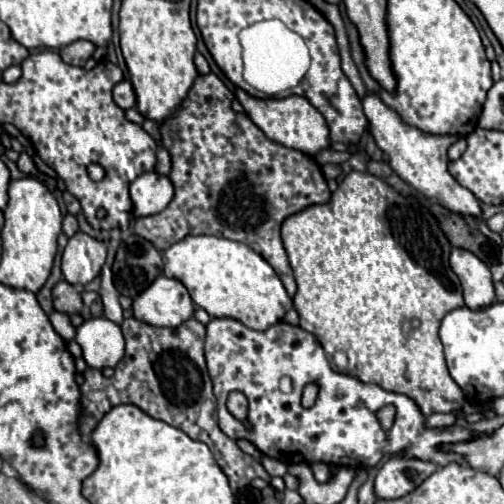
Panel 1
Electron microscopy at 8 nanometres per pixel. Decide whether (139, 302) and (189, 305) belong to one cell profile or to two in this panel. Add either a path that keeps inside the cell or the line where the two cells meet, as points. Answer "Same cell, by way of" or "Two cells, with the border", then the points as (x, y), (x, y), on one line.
Same cell, by way of (147, 297), (169, 305)

